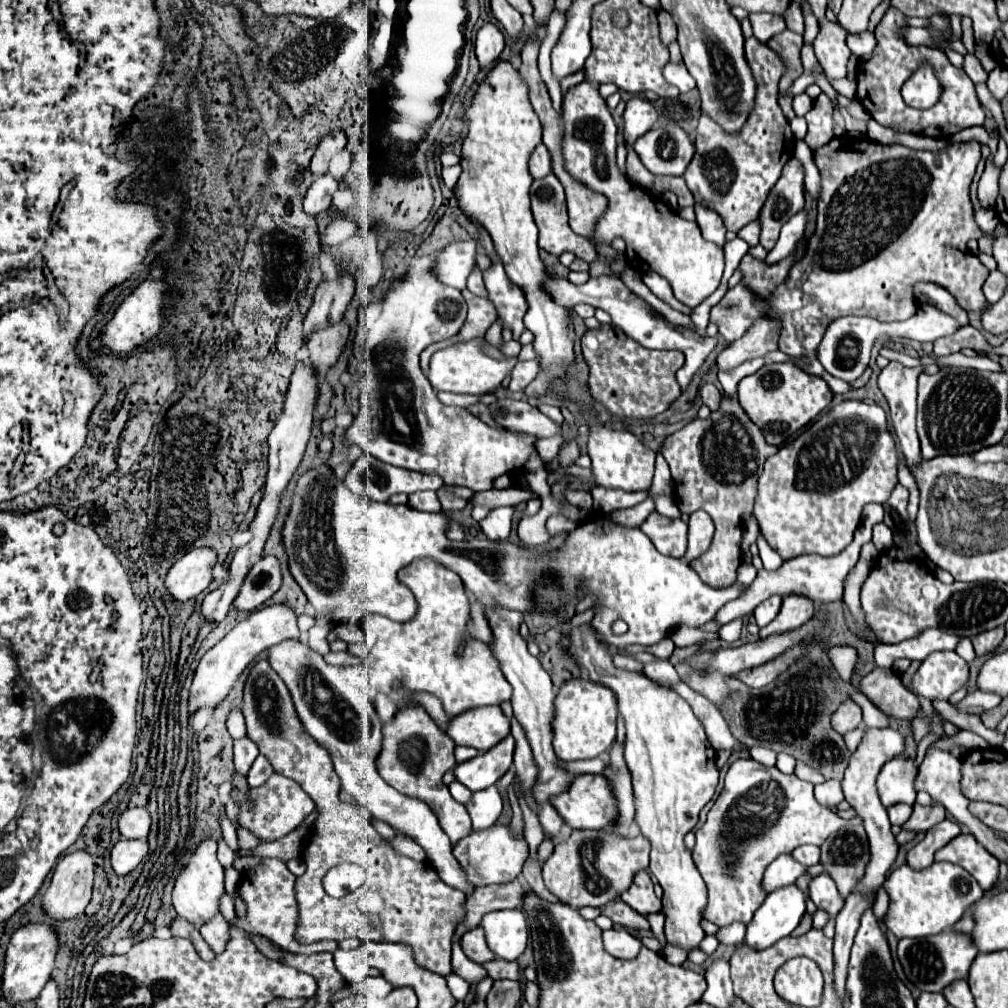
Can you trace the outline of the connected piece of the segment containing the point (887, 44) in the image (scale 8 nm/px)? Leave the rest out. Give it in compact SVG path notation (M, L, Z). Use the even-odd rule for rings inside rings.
M889 7L889 11L883 15L881 23L875 29L875 37L877 37L875 53L859 59L857 101L865 107L865 111L877 123L893 127L897 131L909 131L909 133L917 133L925 137L951 139L951 135L955 135L961 129L983 125L983 119L985 119L983 107L975 95L975 85L967 77L967 73L963 69L953 67L947 55L939 49L929 49L925 45L919 45L919 47L907 45L903 39L905 27L907 27L905 15ZM923 57L931 57L931 61L935 61L935 69L939 69L939 79L943 81L943 97L939 99L939 105L919 111L919 109L911 109L909 105L905 105L905 101L901 99L901 85L919 67L919 61L923 61Z

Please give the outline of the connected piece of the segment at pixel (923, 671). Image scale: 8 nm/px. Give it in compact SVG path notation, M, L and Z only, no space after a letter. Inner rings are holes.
M955 651L931 653L913 675L911 691L927 699L949 699L967 681L969 665Z

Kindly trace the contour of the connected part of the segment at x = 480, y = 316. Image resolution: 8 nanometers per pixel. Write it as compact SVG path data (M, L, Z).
M463 289L463 297L469 305L469 313L467 313L467 319L461 327L461 331L445 341L439 341L439 343L431 343L423 353L421 353L421 369L425 371L429 367L429 359L435 351L443 349L443 347L449 347L457 341L463 341L463 339L475 339L475 337L481 337L485 335L485 331L491 327L491 323L497 319L497 313L495 313L495 307L491 305L489 299L485 297L477 297L473 293L469 293L467 289Z

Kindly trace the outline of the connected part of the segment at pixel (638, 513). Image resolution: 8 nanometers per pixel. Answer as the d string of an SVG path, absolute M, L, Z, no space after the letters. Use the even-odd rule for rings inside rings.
M645 499L643 503L635 505L635 507L629 509L629 511L611 513L611 515L609 515L609 521L617 523L617 525L621 525L621 527L637 527L637 525L641 525L653 511L655 511L653 499Z

